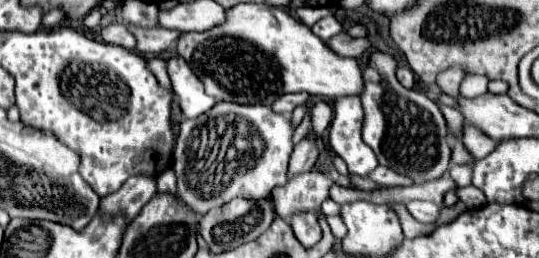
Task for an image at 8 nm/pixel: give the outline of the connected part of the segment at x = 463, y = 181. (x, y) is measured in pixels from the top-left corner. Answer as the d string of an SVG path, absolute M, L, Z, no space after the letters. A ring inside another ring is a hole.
M451 166L449 168L449 176L451 180L461 188L461 186L469 186L471 184L471 166Z

